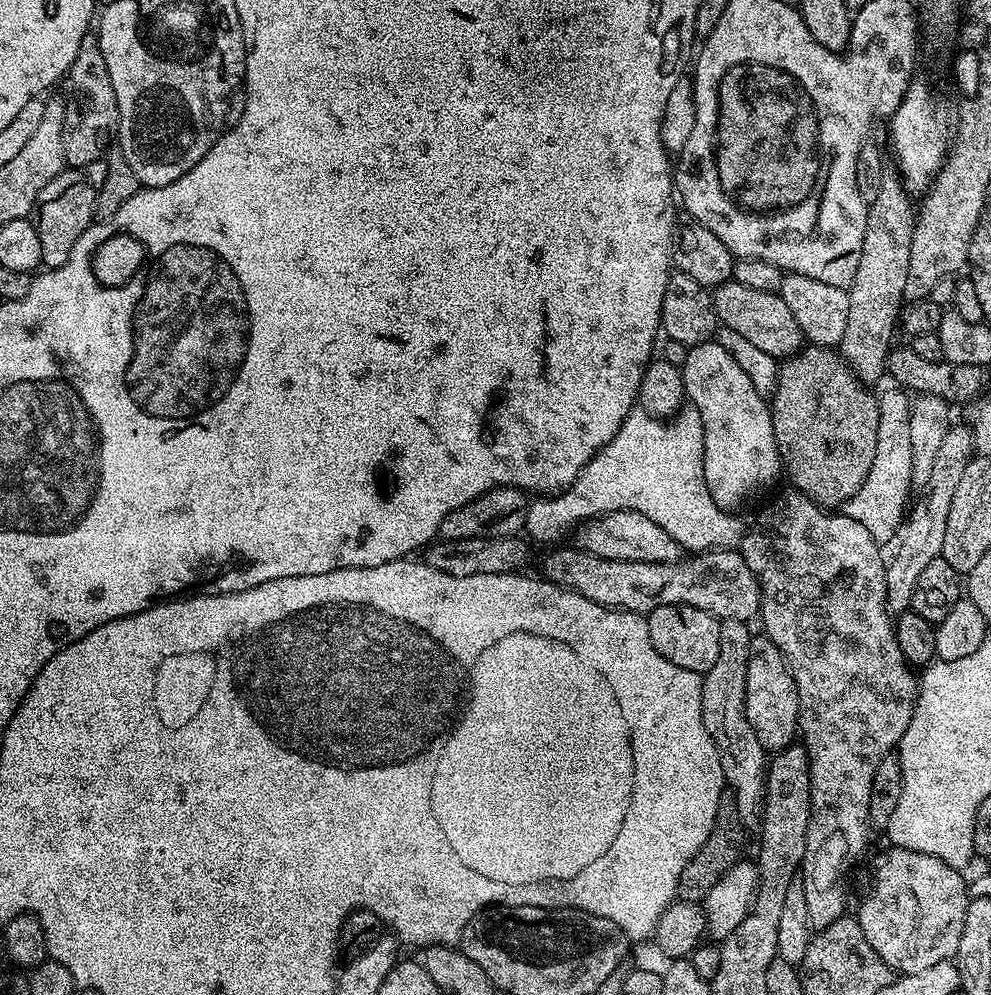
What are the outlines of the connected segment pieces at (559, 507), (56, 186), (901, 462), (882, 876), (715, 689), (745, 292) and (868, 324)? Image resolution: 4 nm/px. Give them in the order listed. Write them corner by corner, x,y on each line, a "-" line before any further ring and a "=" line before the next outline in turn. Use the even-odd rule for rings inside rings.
691,406
681,407
675,416
668,419
634,410
622,422
618,434
614,434
614,438
610,438
610,442
594,454
592,461
581,470
569,488
555,494
541,495
529,503
523,531
529,532
527,535
533,541
536,539
548,544
558,539
563,532
571,533
579,528
585,520
595,520
597,516
606,516
609,512
646,514
646,518
670,529
674,542
692,554
705,553
709,549
736,550
740,547
742,523
739,515
719,508
714,498
710,498
710,490
706,490
702,418
698,410
=
65,170
59,172
38,194
34,209
34,223
38,230
38,239
42,245
42,265
45,269
57,268
70,258
74,242
82,238
86,229
94,223
96,215
96,189
90,186
83,171
=
907,391
880,392
880,437
878,450
874,454
874,466
870,466
870,474
864,487
854,494
854,498
842,505
843,515
854,518
854,522
862,522
866,530
878,542
885,542
899,533
906,520
906,509
913,495
912,459
910,458
910,414
912,405
=
895,846
889,847
889,852
885,854
884,861
876,868
876,873
872,876
872,896
868,896
860,904
860,912
858,911
858,919
862,926
862,934
866,934
866,942
870,942
870,946
874,946
874,954
878,954
878,958
882,958
882,962
886,962
886,966
890,966
893,973
903,974
906,976
916,976
922,970
930,970
930,966
938,966
939,964
951,961
958,950
958,942
962,938
962,922
966,918
966,910
968,909
968,901
970,899
970,888
957,869
946,866
941,860
936,860
932,856
924,856
920,852
911,852
905,848
=
726,620
721,623
718,659
708,672
703,673
702,714
706,730
710,730
710,738
714,738
718,746
727,791
735,798
738,814
745,825
752,826
762,816
770,756
765,752
762,742
754,738
754,730
750,730
750,722
744,713
746,666
750,658
748,647
753,637
748,627
742,620
=
730,279
714,289
714,299
717,321
725,328
738,330
742,338
758,346
758,350
763,350
765,354
787,358
805,347
806,341
798,322
794,322
794,314
790,314
786,302
782,302
777,293
753,290
750,286
742,286
737,280
=
886,166
882,170
878,198
868,205
866,234
862,238
858,270
854,274
854,282
847,288
850,322
846,326
846,334
842,334
838,351
852,373
869,386
876,386
880,379
885,379
888,354
894,347
892,335
898,332
898,321
906,304
904,291
906,274
910,274
910,242
917,219
911,199
913,197
905,188
899,171

